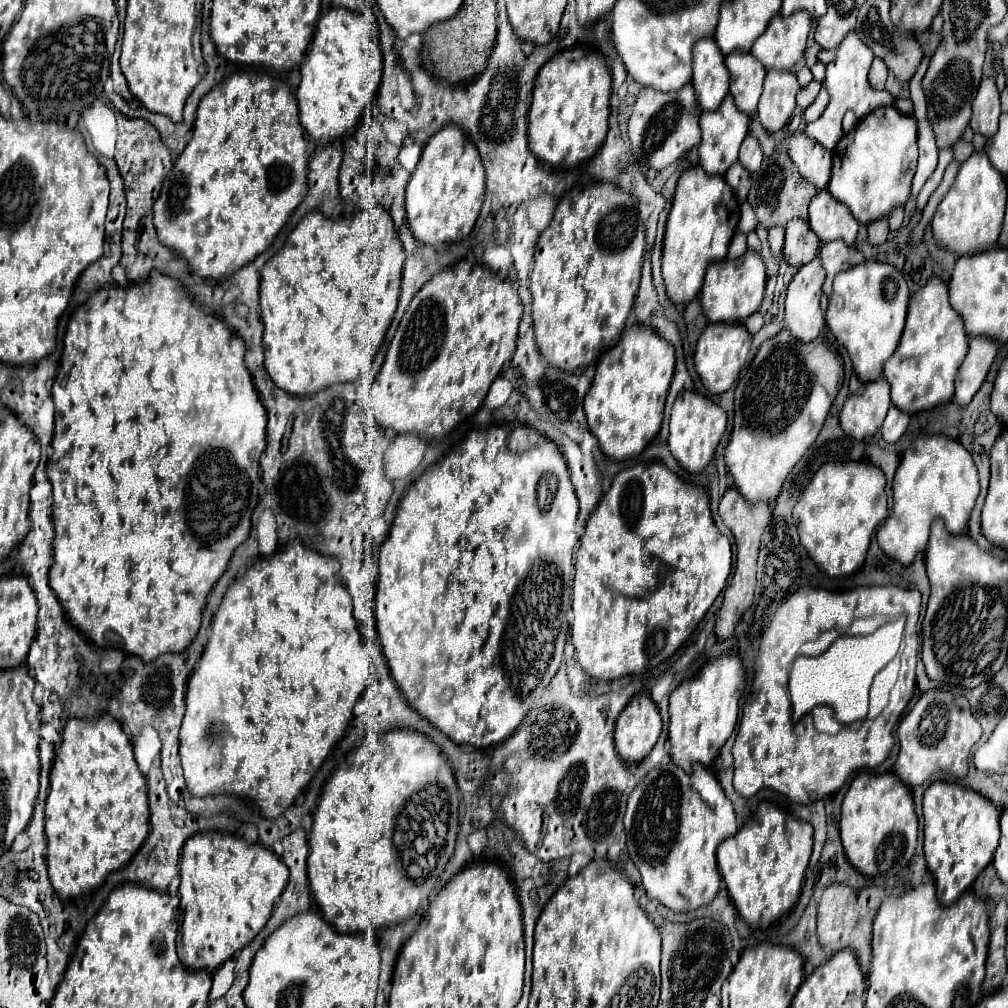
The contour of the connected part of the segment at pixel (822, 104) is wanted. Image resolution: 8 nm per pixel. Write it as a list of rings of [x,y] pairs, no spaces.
[[[821,88],[821,92],[819,92],[819,96],[817,96],[817,100],[809,106],[804,111],[804,118],[807,123],[814,122],[823,114],[823,110],[827,108],[827,104],[829,104],[829,94],[827,94],[827,90],[825,88]]]

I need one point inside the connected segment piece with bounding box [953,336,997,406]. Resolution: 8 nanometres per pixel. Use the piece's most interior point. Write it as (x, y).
(982, 350)

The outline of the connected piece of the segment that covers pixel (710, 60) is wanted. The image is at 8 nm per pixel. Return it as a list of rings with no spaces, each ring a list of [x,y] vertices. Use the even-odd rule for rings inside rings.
[[[703,38],[693,48],[693,88],[697,92],[697,102],[703,110],[719,108],[721,100],[729,94],[729,70],[725,68],[725,58],[713,38]]]

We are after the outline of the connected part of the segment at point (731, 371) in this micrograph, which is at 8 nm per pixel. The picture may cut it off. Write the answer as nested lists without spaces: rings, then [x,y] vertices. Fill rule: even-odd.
[[[709,324],[705,328],[705,332],[697,342],[693,360],[701,382],[711,394],[723,394],[733,386],[749,354],[749,346],[751,346],[751,334],[743,324]]]

